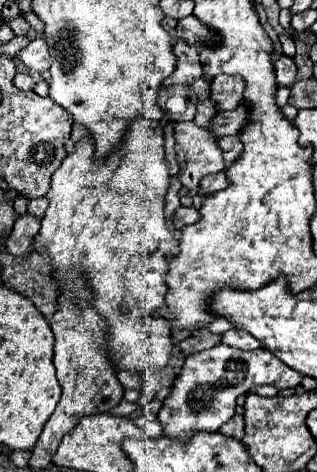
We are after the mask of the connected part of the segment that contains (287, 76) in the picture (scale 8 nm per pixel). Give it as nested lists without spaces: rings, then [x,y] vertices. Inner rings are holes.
[[[281,54],[279,60],[275,62],[275,78],[277,78],[277,82],[281,86],[289,86],[289,84],[293,84],[295,76],[297,76],[295,60],[289,58],[289,56],[285,56],[285,54]]]

